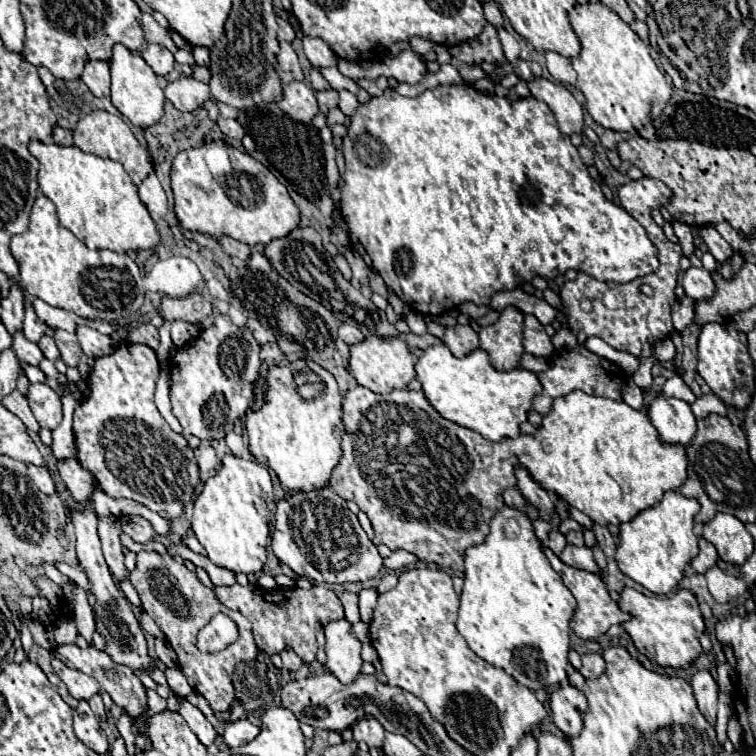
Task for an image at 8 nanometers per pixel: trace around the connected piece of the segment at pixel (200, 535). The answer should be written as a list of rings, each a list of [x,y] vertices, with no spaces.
[[[227,453],[221,461],[221,469],[209,477],[203,485],[201,495],[195,499],[195,515],[193,515],[193,531],[201,545],[207,551],[207,557],[217,565],[225,567],[233,573],[259,573],[267,561],[267,541],[269,541],[269,521],[275,513],[273,501],[273,485],[269,471],[257,461],[247,461]]]

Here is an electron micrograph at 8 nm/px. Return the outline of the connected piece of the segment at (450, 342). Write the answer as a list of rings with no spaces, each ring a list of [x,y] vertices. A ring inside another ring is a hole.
[[[455,325],[455,327],[447,327],[443,343],[451,349],[455,357],[463,357],[479,347],[479,337],[469,325]]]

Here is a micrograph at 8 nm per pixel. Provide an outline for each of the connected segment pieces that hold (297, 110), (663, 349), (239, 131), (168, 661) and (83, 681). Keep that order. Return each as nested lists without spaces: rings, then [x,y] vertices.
[[[301,81],[283,85],[283,99],[277,105],[283,113],[301,123],[309,123],[319,113],[315,91]]]
[[[661,339],[655,343],[655,357],[657,361],[665,363],[665,361],[671,361],[675,357],[675,345],[671,343],[671,339]]]
[[[219,117],[219,119],[217,119],[217,125],[219,125],[219,129],[221,129],[227,137],[231,137],[231,139],[243,139],[243,135],[245,135],[245,129],[243,129],[243,125],[241,125],[237,119]]]
[[[155,639],[155,653],[167,667],[177,667],[177,653],[171,649],[167,639]]]
[[[51,659],[51,665],[57,673],[57,677],[65,683],[65,687],[69,689],[69,693],[75,697],[75,699],[91,699],[95,693],[99,693],[99,687],[95,683],[93,677],[81,673],[81,671],[75,671],[75,669],[69,669],[65,667],[59,659]]]

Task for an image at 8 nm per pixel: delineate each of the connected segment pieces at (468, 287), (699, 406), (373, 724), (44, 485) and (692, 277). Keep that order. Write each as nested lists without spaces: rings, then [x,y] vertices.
[[[439,85],[427,89],[417,97],[403,97],[393,89],[387,89],[381,97],[373,97],[367,105],[359,105],[351,119],[347,143],[343,147],[345,155],[345,185],[341,195],[341,215],[349,229],[351,247],[363,257],[363,261],[377,271],[387,287],[413,311],[421,315],[439,315],[455,305],[471,301],[475,305],[487,305],[497,291],[511,291],[521,283],[531,281],[535,275],[543,279],[555,279],[567,269],[583,271],[597,281],[627,283],[637,277],[657,271],[657,249],[645,235],[645,229],[619,205],[605,199],[597,181],[587,173],[585,163],[579,157],[577,147],[563,135],[557,127],[553,111],[545,103],[527,97],[511,101],[497,95],[485,95],[471,85]]]
[[[705,393],[703,397],[699,397],[693,405],[691,405],[691,411],[693,411],[693,415],[697,417],[697,419],[703,419],[703,417],[707,417],[709,413],[717,413],[717,415],[727,415],[727,407],[725,407],[725,403],[721,401],[721,399],[717,399],[713,393]]]
[[[365,717],[365,719],[361,719],[359,723],[353,725],[353,739],[357,743],[365,741],[367,747],[381,749],[381,745],[383,745],[383,733],[385,733],[385,729],[373,717]]]
[[[27,465],[29,469],[29,477],[33,479],[33,483],[43,491],[43,493],[49,493],[53,495],[55,493],[55,485],[51,481],[51,475],[45,467],[37,467],[37,465]]]
[[[691,267],[689,271],[685,271],[683,275],[683,291],[691,301],[701,301],[701,299],[711,299],[715,295],[715,281],[711,277],[709,271],[695,269]]]

